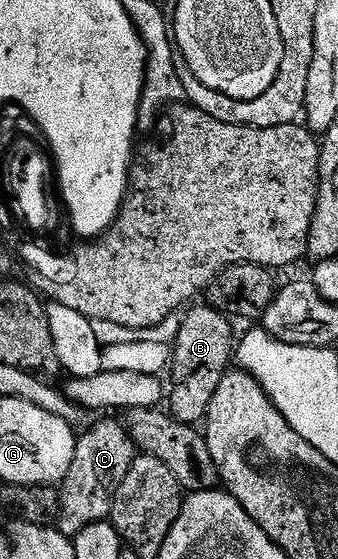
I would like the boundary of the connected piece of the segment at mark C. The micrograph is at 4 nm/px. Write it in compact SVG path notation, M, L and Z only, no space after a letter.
M103 417L88 435L80 434L75 445L73 465L66 479L58 488L59 521L57 529L61 534L73 537L94 523L104 522L111 514L111 503L115 499L125 473L137 458L135 442L128 435L126 426L118 418Z

